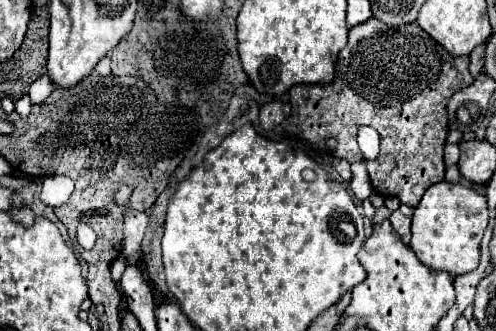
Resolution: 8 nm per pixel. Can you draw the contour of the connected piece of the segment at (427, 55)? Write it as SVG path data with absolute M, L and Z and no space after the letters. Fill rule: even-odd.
M370 18L358 26L350 28L348 44L340 50L336 62L336 80L332 84L298 84L290 88L292 112L282 122L282 128L298 138L308 140L318 148L326 148L326 140L334 136L338 140L336 150L330 154L346 158L348 162L364 160L358 148L356 136L362 124L372 126L380 134L380 156L376 160L364 160L374 192L382 196L396 196L402 204L412 208L418 206L424 192L444 180L444 144L448 136L448 100L454 92L470 86L474 82L468 70L468 56L452 56L442 50L416 22L388 26L378 18Z

